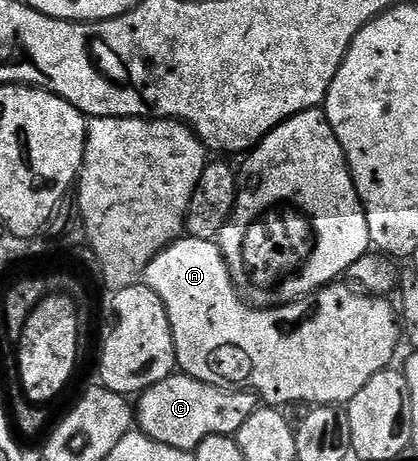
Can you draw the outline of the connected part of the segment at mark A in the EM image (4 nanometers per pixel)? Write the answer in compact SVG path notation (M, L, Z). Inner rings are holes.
M183 236L170 246L165 246L148 264L144 275L144 284L148 288L152 288L152 292L156 292L156 296L160 296L160 300L164 300L164 308L168 312L168 320L172 324L172 340L178 357L177 369L181 373L192 376L196 380L204 380L204 384L219 386L222 390L249 390L250 393L257 394L259 399L270 408L281 408L288 404L301 404L307 408L316 406L338 408L343 404L349 404L356 396L356 392L360 392L360 388L364 388L364 384L368 384L368 380L372 380L372 376L376 376L376 372L387 369L393 363L390 361L393 360L394 353L398 350L400 318L395 307L393 310L386 298L376 298L350 284L345 284L346 286L331 284L322 290L317 290L315 294L308 295L307 298L289 302L287 306L273 306L271 310L260 310L247 306L240 297L240 291L234 287L228 264L224 260L217 241L214 240L206 241Z

